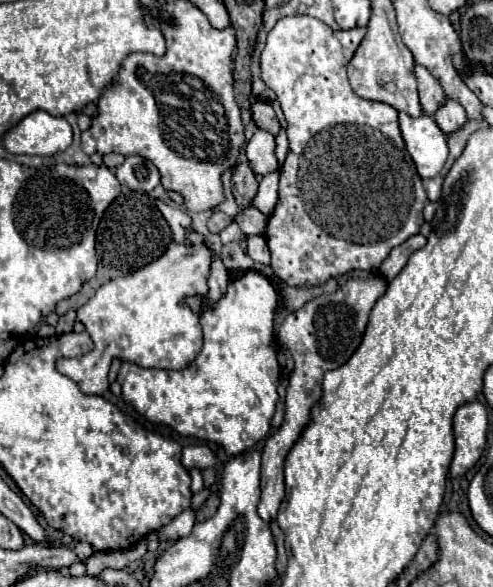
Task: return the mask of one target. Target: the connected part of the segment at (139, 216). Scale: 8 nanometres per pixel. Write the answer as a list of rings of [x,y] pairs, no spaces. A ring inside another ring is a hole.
[[[124,191],[120,193],[110,207],[104,211],[104,217],[98,225],[96,231],[96,255],[98,255],[98,273],[94,277],[94,281],[86,281],[82,285],[82,291],[78,291],[76,295],[64,299],[58,303],[56,313],[64,315],[68,309],[78,309],[82,307],[92,295],[94,291],[104,285],[106,281],[120,277],[120,275],[128,275],[140,267],[144,267],[146,263],[158,259],[158,255],[162,255],[162,251],[166,251],[166,247],[170,245],[172,235],[168,229],[168,223],[164,221],[164,217],[160,215],[160,211],[154,207],[152,199],[142,193],[142,191]]]

